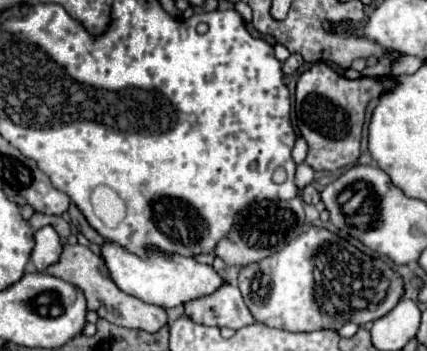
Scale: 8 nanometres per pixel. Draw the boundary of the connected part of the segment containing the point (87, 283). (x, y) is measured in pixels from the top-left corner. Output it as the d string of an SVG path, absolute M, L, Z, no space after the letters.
M63 243L63 251L57 263L47 267L47 273L53 277L61 277L67 283L77 285L87 299L87 309L95 311L101 319L107 319L113 325L121 325L121 327L129 327L129 329L143 329L149 333L159 331L165 323L167 323L167 313L163 311L163 307L157 305L149 305L137 297L131 297L127 293L123 293L109 277L107 269L101 269L101 257L95 255L91 249L83 247L83 245L69 245Z

